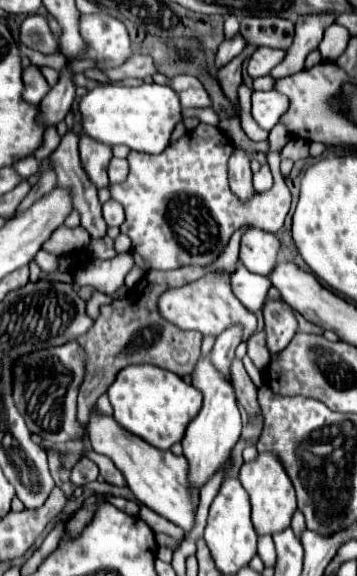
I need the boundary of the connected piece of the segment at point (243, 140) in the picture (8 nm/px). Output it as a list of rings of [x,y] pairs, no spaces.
[[[238,116],[221,120],[219,128],[229,139],[231,139],[231,142],[234,145],[243,148],[243,150],[246,150],[249,153],[255,150],[261,150],[262,148],[269,148],[268,140],[253,142],[245,135],[240,126],[240,119]]]

